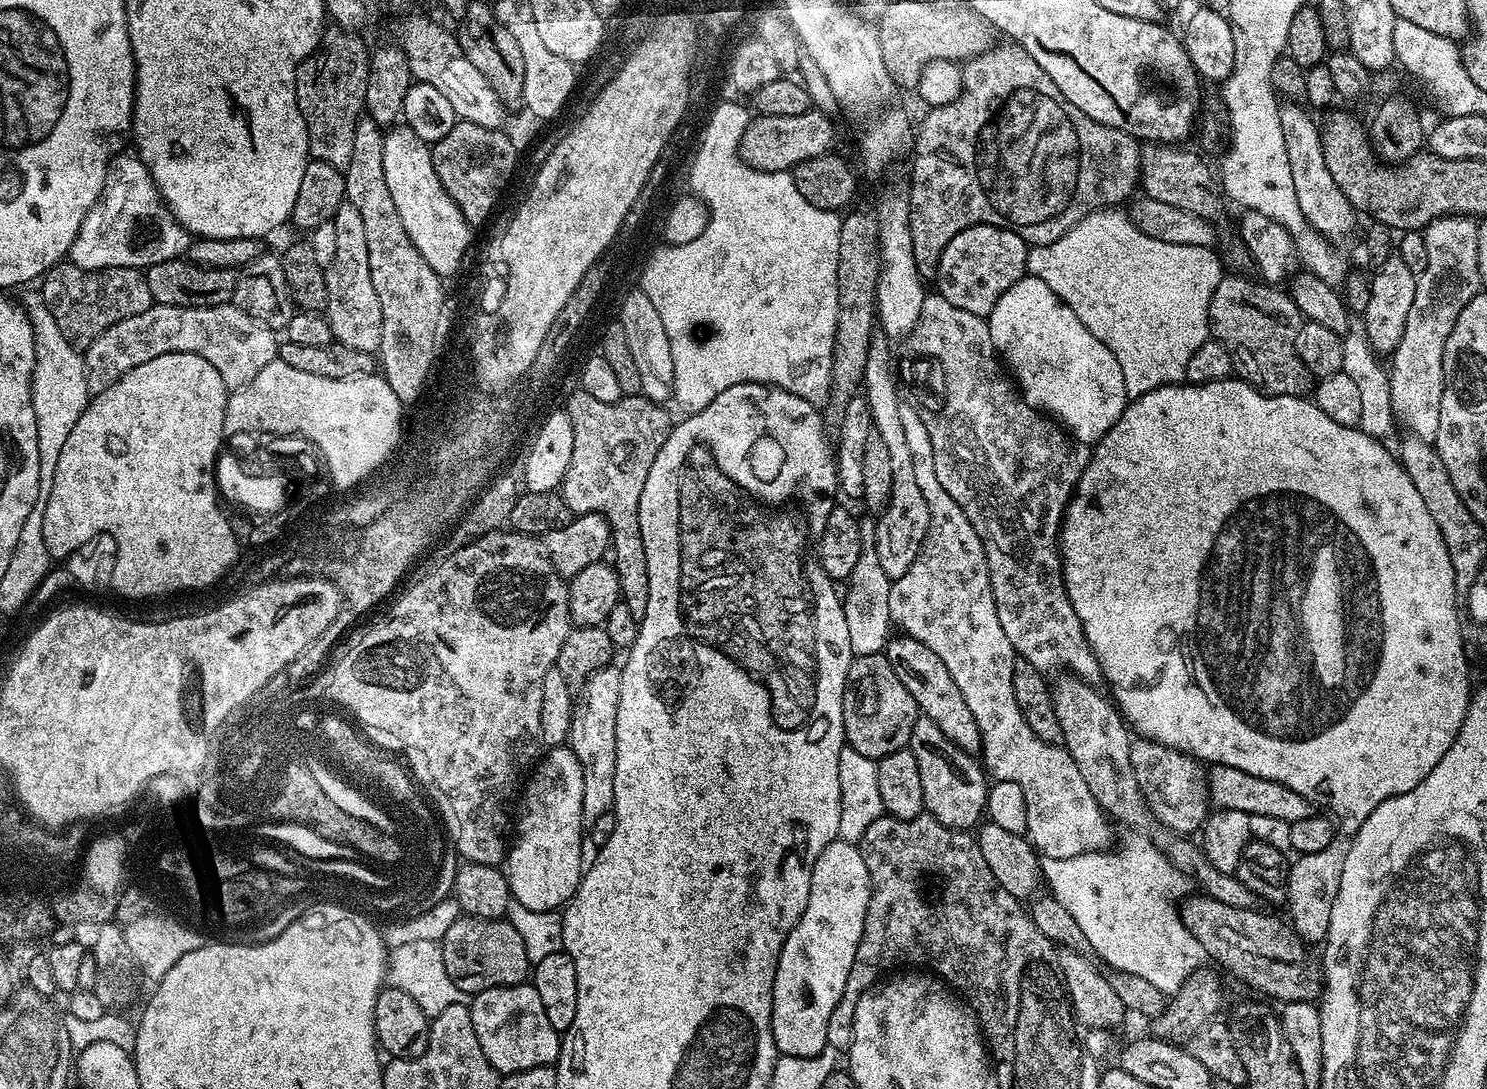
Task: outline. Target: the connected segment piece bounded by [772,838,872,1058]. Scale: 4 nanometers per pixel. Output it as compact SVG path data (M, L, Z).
M839 838L831 840L826 850L818 854L818 862L814 862L814 870L810 874L810 898L806 902L806 910L800 921L790 930L780 951L774 974L772 1037L779 1055L810 1058L828 1046L826 1022L830 1022L830 1014L834 1011L834 1006L838 1006L842 990L846 990L846 977L850 974L850 966L854 966L854 954L862 938L864 919L870 901L872 901L872 882L859 847L856 844L847 844Z

